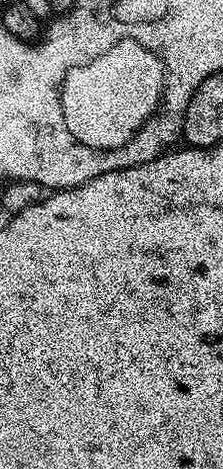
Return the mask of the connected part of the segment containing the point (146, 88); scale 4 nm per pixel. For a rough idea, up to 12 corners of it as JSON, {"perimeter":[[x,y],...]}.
{"perimeter":[[137,42],[65,78],[69,130],[117,146],[153,110],[161,62]]}

